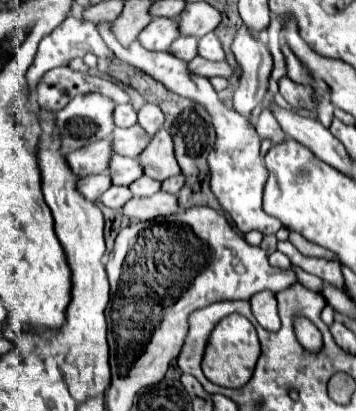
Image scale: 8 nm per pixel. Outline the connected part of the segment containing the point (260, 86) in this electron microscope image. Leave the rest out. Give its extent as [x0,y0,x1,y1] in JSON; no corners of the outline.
[232,30,272,122]

